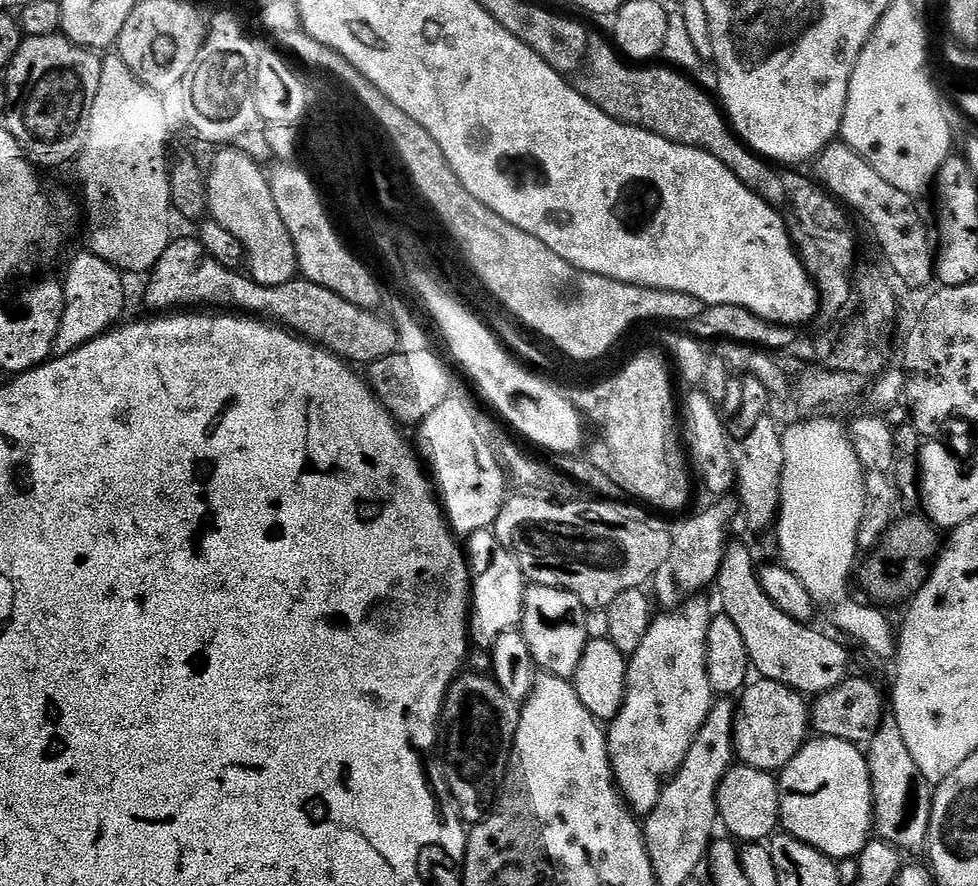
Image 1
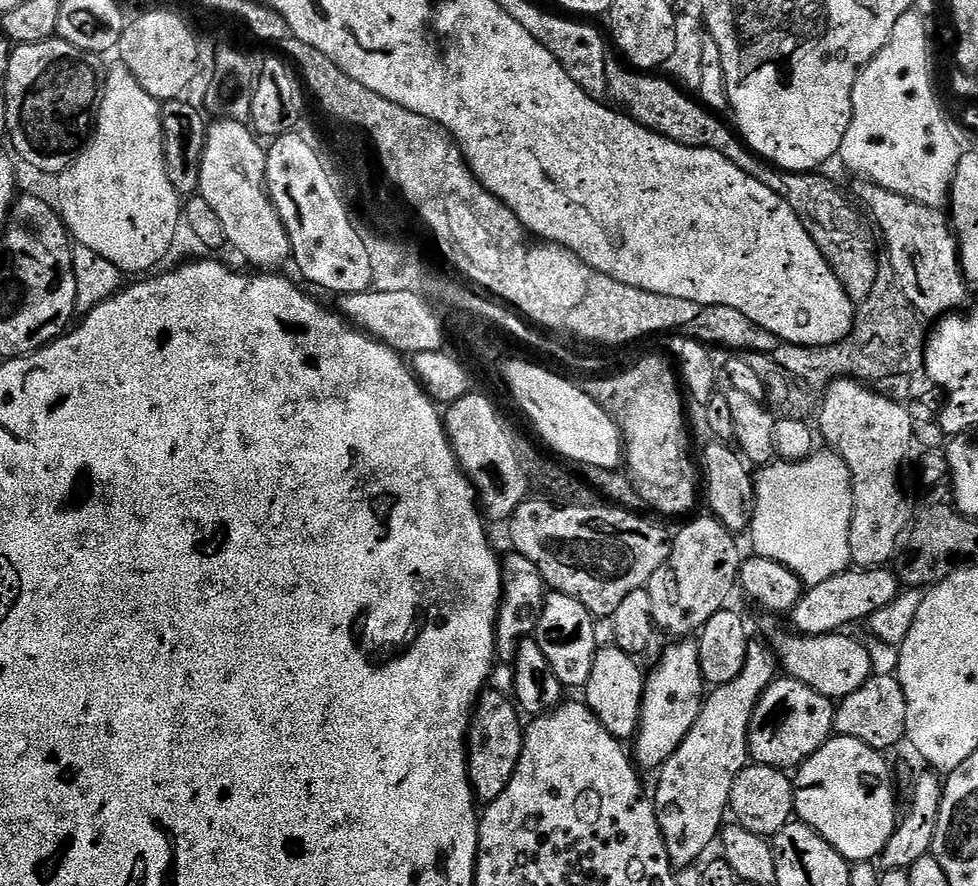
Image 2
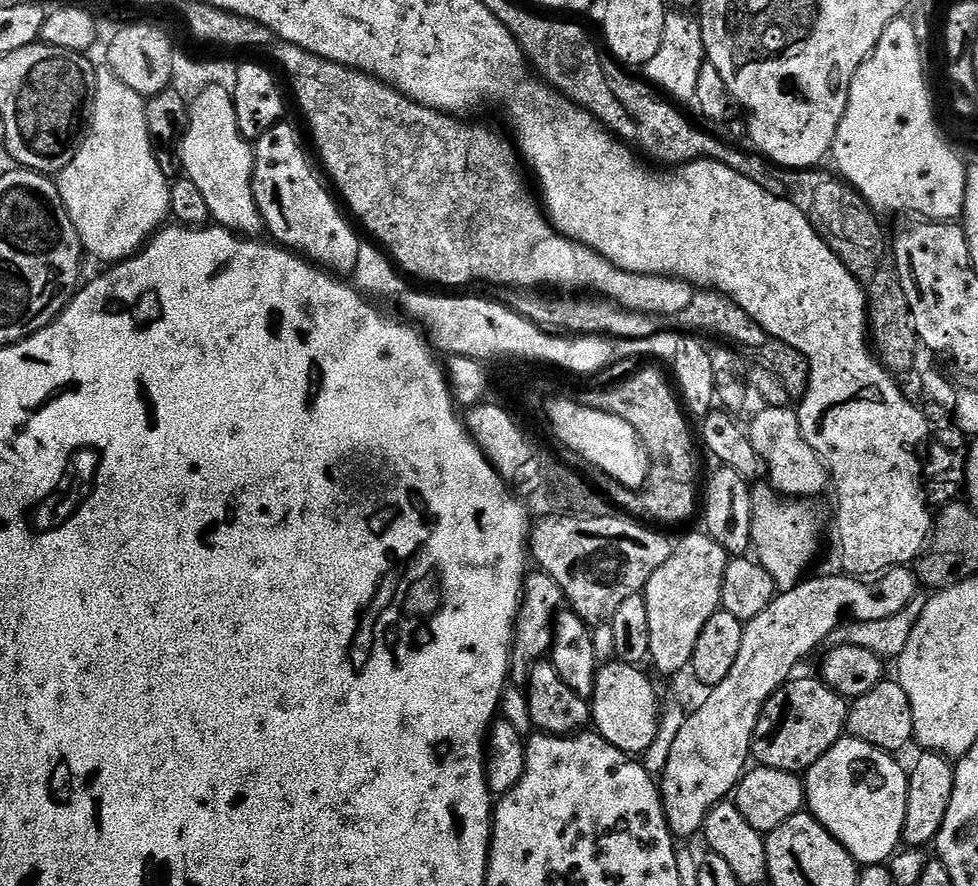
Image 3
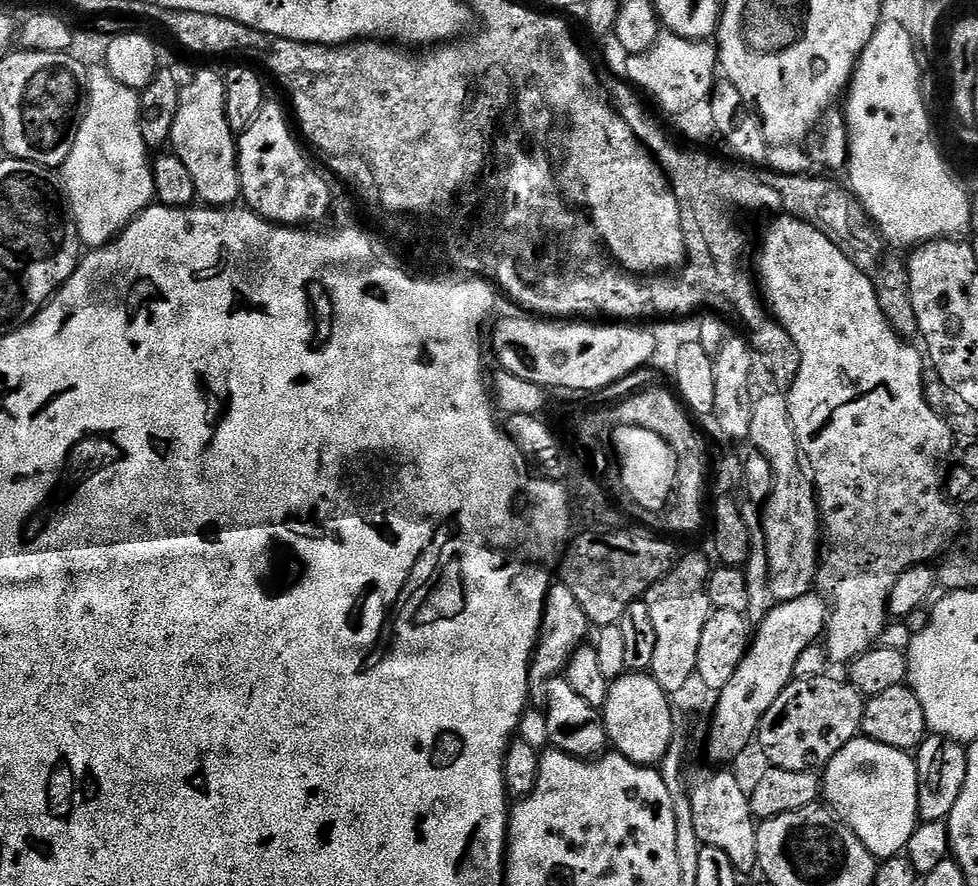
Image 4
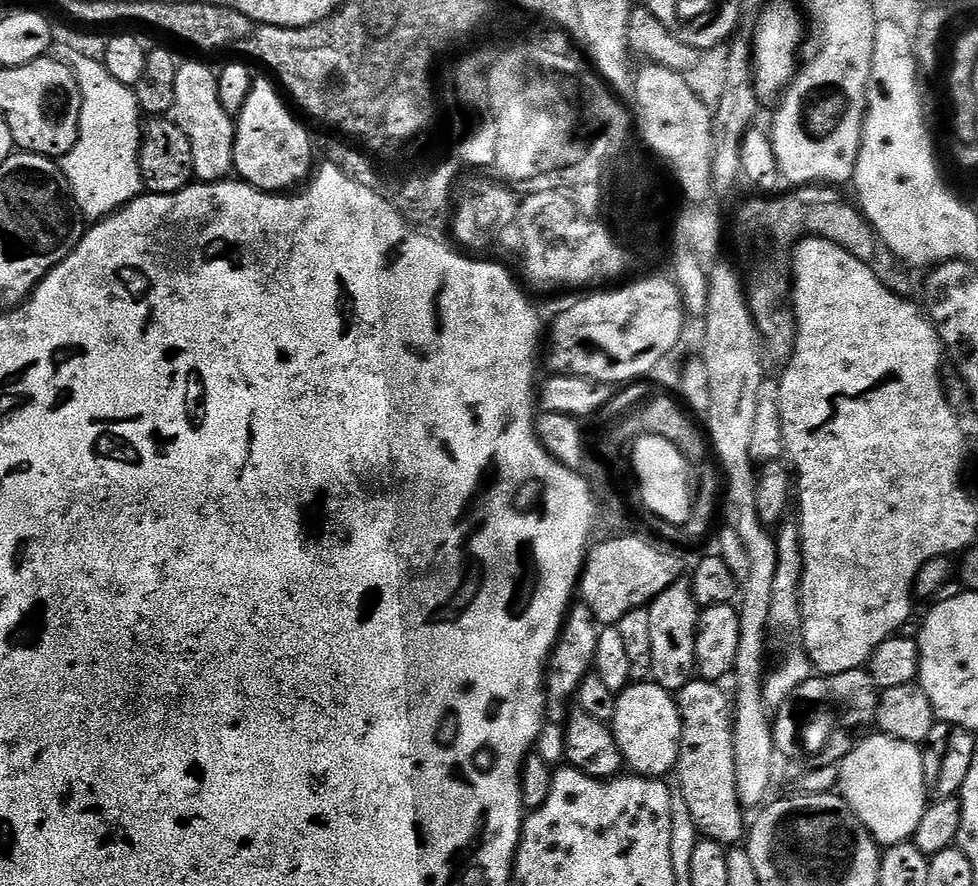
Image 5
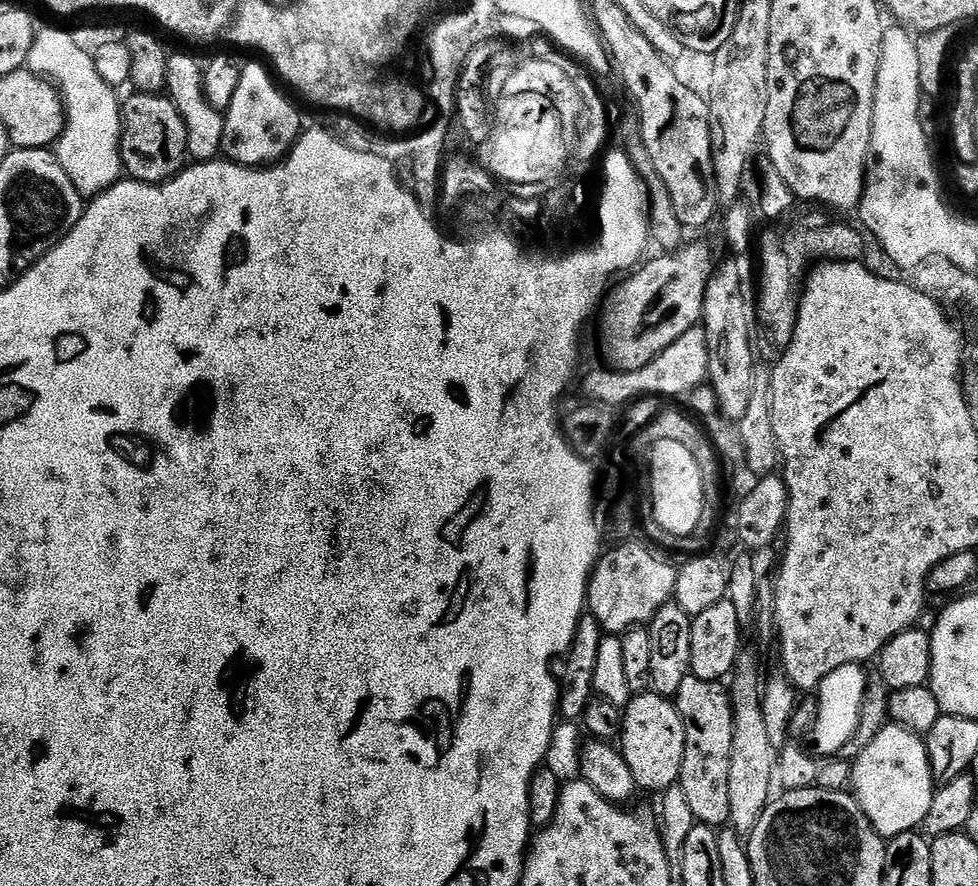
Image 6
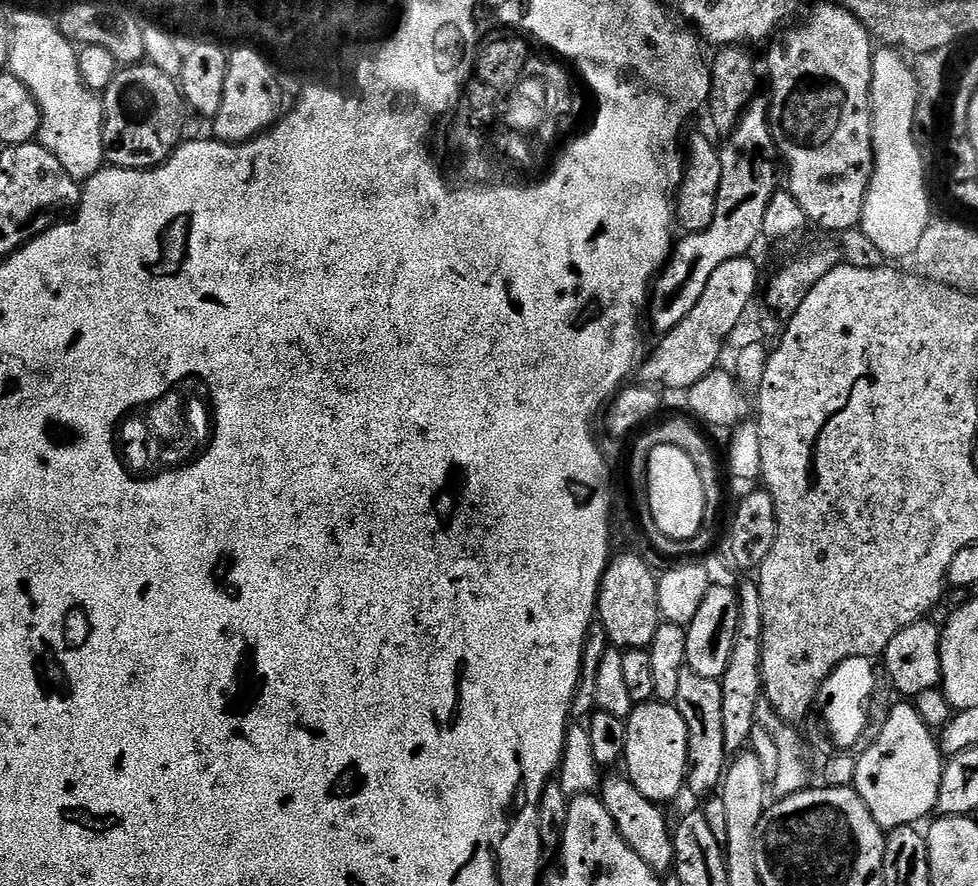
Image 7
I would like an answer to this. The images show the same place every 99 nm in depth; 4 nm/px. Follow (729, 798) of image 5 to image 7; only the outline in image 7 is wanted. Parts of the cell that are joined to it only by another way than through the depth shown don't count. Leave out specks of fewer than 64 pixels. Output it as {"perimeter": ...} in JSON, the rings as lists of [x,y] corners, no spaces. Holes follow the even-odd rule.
{"perimeter":[[[686,670],[678,682],[678,694],[674,703],[678,714],[682,714],[682,718],[686,722],[686,730],[688,731],[687,791],[689,793],[692,791],[696,796],[705,795],[704,797],[707,797],[719,789],[724,779],[725,771],[730,763],[730,753],[726,750],[726,742],[722,734],[722,686],[720,685],[720,681],[702,678],[702,674],[694,674]]]}

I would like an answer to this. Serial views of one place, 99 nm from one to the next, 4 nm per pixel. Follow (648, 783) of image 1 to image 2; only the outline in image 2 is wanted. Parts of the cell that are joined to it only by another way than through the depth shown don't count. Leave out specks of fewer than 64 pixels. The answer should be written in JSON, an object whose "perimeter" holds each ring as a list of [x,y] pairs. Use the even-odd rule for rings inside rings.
{"perimeter":[[[680,638],[669,644],[672,645],[661,654],[656,669],[647,673],[644,682],[644,697],[640,702],[640,727],[636,729],[634,737],[634,760],[641,769],[659,770],[664,767],[670,754],[674,754],[674,750],[690,732],[690,726],[694,726],[706,696],[696,640]]]}

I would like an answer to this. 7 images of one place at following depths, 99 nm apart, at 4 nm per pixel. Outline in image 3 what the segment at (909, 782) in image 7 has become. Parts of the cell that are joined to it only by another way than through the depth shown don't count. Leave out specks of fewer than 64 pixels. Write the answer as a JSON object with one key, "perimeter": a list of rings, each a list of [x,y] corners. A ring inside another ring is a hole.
{"perimeter":[[[845,735],[806,773],[806,808],[856,859],[857,865],[891,861],[902,844],[908,801],[906,768],[891,752]]]}

